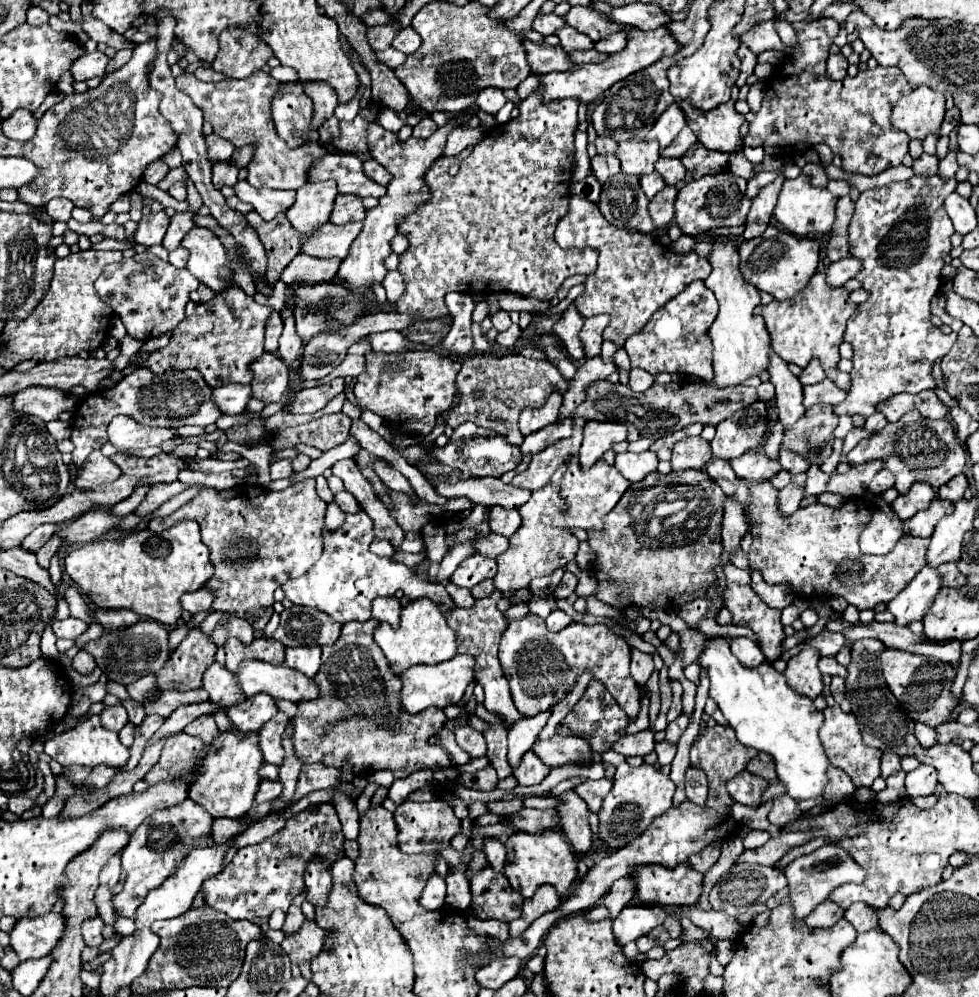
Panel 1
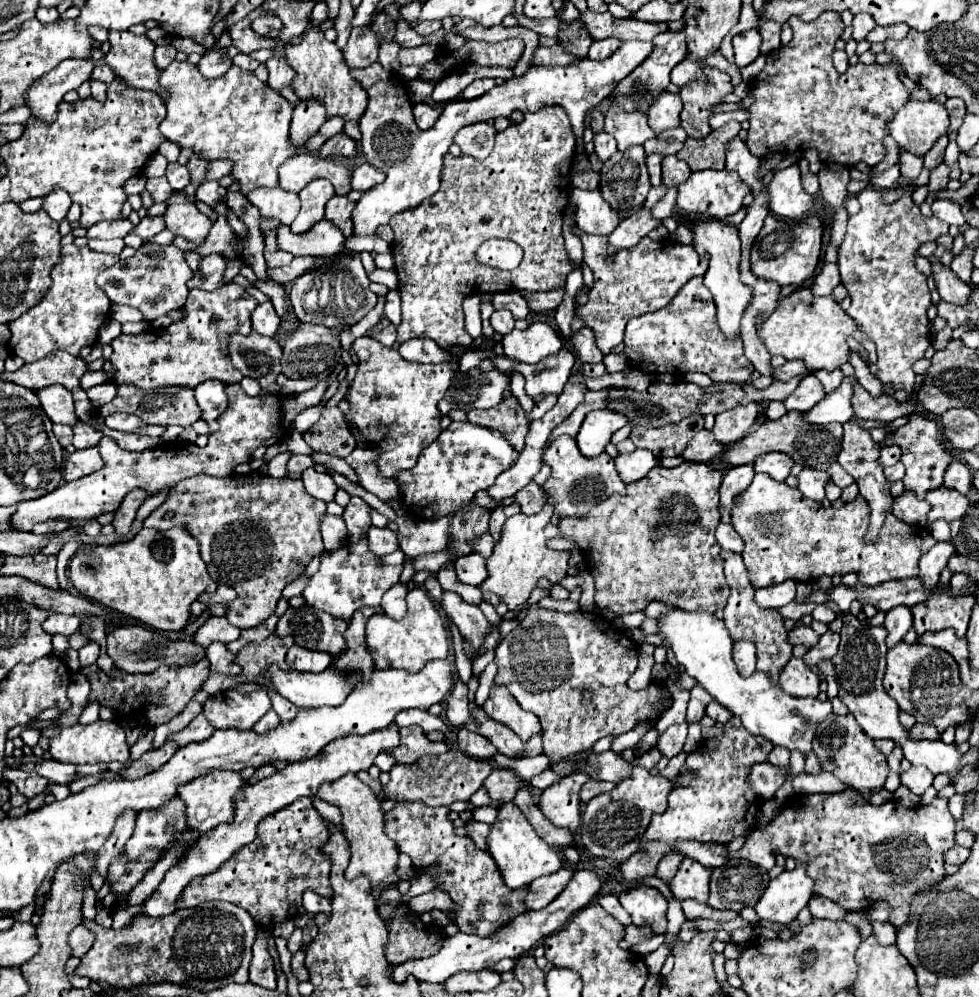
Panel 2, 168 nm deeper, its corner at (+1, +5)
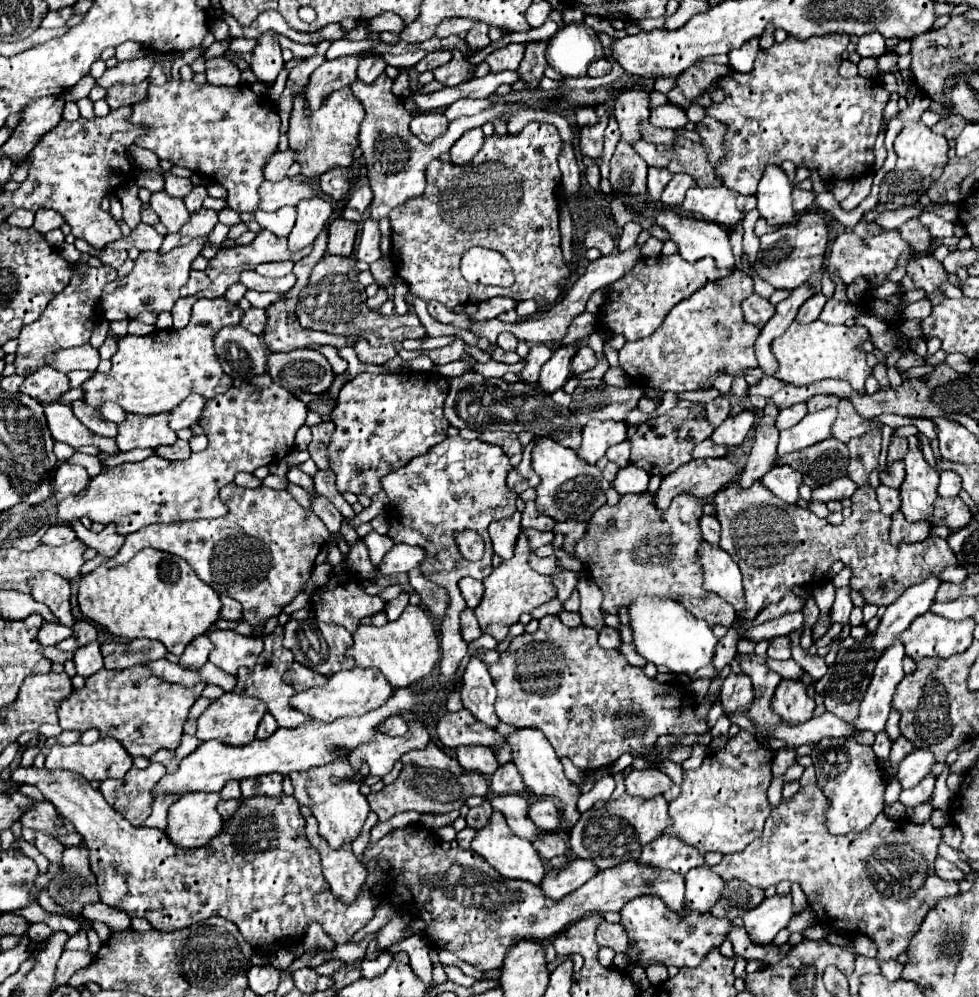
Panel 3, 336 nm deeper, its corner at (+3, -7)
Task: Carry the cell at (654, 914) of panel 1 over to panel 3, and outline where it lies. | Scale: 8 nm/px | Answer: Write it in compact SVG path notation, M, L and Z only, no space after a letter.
M641 896L627 902L621 910L621 926L629 936L625 950L629 964L643 968L651 964L665 964L677 968L697 968L709 950L719 948L731 932L731 920L715 918L711 912L693 912L687 906L683 914L669 910L657 896Z

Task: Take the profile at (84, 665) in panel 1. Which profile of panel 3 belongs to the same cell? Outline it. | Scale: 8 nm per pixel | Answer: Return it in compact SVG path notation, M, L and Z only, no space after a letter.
M95 640L91 644L85 644L85 646L77 648L73 662L77 666L77 674L81 674L83 678L101 670L103 668L103 656L99 652L99 642Z

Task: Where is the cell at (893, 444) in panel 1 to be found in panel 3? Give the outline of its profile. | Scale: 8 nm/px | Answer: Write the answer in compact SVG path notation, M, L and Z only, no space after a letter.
M909 436L909 452L903 462L907 476L899 488L901 512L909 522L927 520L933 514L933 502L937 500L939 474L923 458L915 436Z

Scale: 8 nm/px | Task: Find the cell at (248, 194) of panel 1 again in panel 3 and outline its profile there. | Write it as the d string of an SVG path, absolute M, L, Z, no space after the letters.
M283 206L283 208L275 210L275 212L259 212L259 210L255 212L257 222L265 230L273 232L275 236L289 236L289 232L291 232L291 228L295 224L295 216L297 216L295 206Z

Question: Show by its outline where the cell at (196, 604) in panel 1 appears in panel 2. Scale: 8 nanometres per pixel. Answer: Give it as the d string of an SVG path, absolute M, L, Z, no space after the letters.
M219 584L217 586L217 590L215 592L211 592L211 594L203 594L203 598L199 596L197 600L201 600L201 602L217 602L217 604L225 604L225 602L229 602L229 600L233 600L237 594L235 594L235 588L231 588L231 586L225 586L225 584Z

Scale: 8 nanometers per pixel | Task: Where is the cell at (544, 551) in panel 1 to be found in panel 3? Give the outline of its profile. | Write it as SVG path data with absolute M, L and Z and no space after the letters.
M521 534L517 544L515 544L515 556L511 560L503 560L499 568L493 570L491 576L487 576L483 580L485 586L485 594L481 604L475 608L475 616L479 620L479 626L485 634L491 634L497 642L503 642L509 634L509 628L519 622L519 616L523 612L531 612L533 608L549 602L551 598L557 596L557 590L553 586L553 580L549 576L537 574L531 570L531 566L527 564L527 556L529 556L531 548L527 538Z

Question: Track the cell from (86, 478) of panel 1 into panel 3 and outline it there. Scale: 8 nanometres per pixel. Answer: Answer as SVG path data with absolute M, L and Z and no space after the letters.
M61 462L55 468L53 476L53 496L57 498L57 502L61 502L67 496L79 494L87 484L89 484L89 474L83 466Z

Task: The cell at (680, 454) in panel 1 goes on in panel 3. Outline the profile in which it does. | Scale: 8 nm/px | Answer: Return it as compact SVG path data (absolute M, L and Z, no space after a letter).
M711 438L699 442L697 448L693 450L693 458L721 458L721 456L727 456L727 448L713 444Z

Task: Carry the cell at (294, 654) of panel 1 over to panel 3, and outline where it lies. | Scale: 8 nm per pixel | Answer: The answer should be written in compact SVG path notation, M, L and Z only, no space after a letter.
M293 662L291 668L283 674L283 680L287 684L291 684L297 692L313 688L313 686L325 686L327 684L325 676L319 676L317 672L311 672L309 668L305 668L305 666L297 664L297 662Z

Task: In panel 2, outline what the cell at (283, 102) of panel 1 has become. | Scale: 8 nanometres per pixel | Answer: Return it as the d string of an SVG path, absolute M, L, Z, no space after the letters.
M277 46L275 56L271 60L267 60L267 64L265 64L269 70L267 84L273 90L281 90L285 86L293 88L293 80L295 80L295 72L293 72L293 68L289 68L289 62L285 60L285 56L281 56L281 48L283 46Z

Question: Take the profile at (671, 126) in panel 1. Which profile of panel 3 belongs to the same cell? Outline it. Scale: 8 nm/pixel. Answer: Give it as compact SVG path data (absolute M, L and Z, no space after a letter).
M665 104L659 106L651 112L649 122L657 128L671 128L671 130L681 130L689 120L685 116L685 112L673 104Z

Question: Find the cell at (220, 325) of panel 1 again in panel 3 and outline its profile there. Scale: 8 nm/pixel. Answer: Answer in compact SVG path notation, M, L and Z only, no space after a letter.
M201 298L193 304L191 322L181 330L153 330L147 336L125 336L119 342L117 354L111 358L113 368L107 374L95 372L81 384L83 400L99 408L105 402L119 404L129 414L161 414L181 404L189 394L213 398L233 386L213 352L213 336L221 326L241 322L243 310L225 298Z

